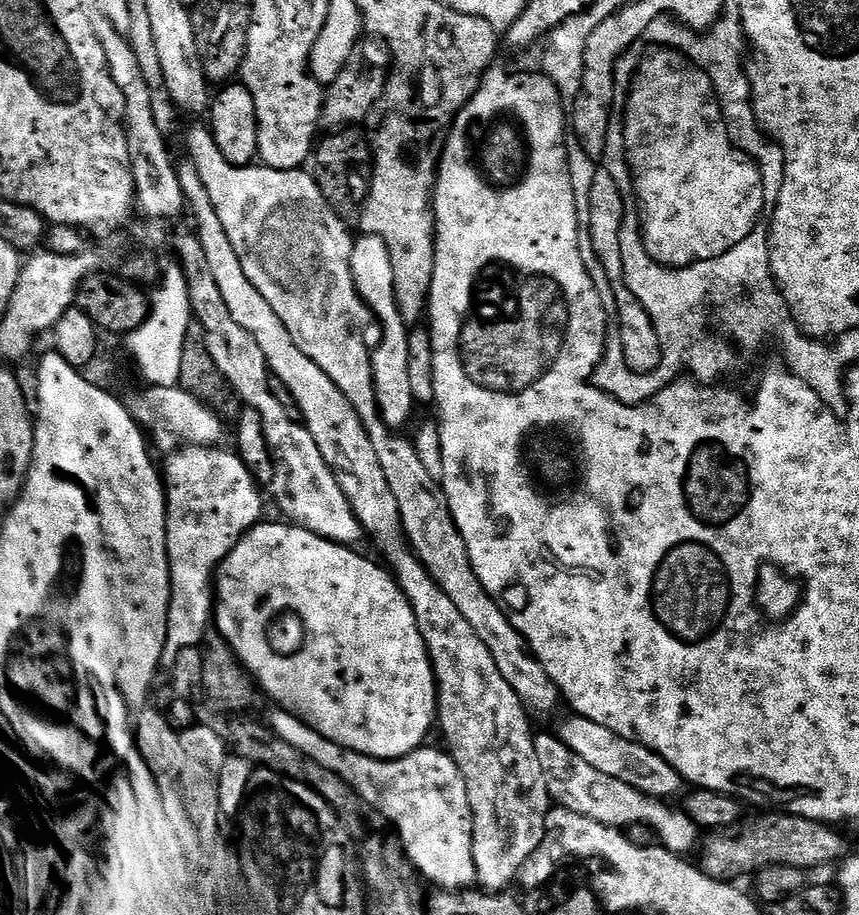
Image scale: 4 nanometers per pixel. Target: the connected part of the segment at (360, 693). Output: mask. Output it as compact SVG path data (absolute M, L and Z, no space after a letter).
M261 522L255 525L236 544L236 548L220 563L214 577L214 628L224 641L232 647L240 663L244 665L249 677L260 683L260 688L272 700L277 700L279 707L286 712L292 712L306 721L311 728L323 733L343 745L353 748L367 756L379 760L397 760L415 752L417 748L425 747L428 731L436 720L436 672L432 669L432 656L428 653L428 644L424 641L424 632L420 629L420 620L412 609L406 593L400 589L400 584L380 564L375 564L368 556L348 548L347 543L337 542L311 532L309 528L299 523L268 524Z

